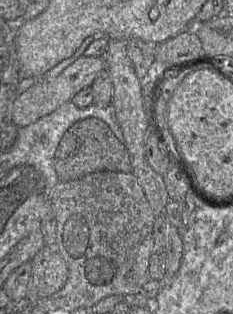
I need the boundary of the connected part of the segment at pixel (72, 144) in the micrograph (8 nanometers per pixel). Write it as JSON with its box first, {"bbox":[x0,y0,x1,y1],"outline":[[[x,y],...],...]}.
{"bbox":[54,118,131,182],"outline":[[[86,118],[73,124],[63,135],[54,156],[54,164],[60,182],[79,179],[99,171],[130,173],[131,156],[107,123],[99,118]]]}

